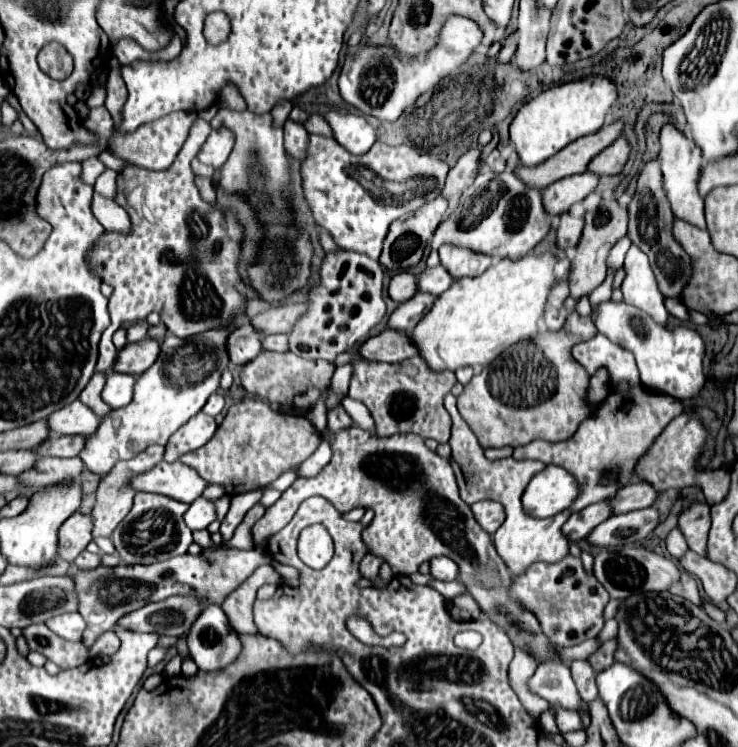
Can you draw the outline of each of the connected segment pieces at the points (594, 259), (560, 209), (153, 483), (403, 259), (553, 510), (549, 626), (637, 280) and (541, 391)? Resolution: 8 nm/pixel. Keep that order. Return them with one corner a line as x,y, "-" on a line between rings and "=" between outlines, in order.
601,199
595,211
585,213
585,227
581,241
577,245
577,253
571,259
569,267
569,297
579,299
581,295
589,295
603,279
605,279
605,261
611,247
627,233
627,209
621,207
615,199
=
585,171
579,175
571,175
567,179
559,179
547,189
543,189
543,207
551,215
563,215
565,211
571,209
577,201
583,201
593,189
597,187
599,177
=
163,461
155,465
149,473
135,477
133,487
137,491
151,491
183,503
193,503
207,489
207,481
203,481
203,477
195,473
195,469
187,467
181,461
=
439,195
433,201
427,201
415,213
407,213
407,215
399,217
397,221
393,221
391,227
389,227
389,233
385,237
385,243
383,243
383,251
381,251
379,263
385,269
391,269
391,271
399,271
399,269
405,271
405,269
417,265
421,261
421,257
423,257
425,247
429,245
429,239
431,239
433,231
437,229
437,225
441,223
445,213
447,213
447,199
443,195
=
547,465
533,475
523,493
523,511
531,517
551,517
567,509
579,493
579,485
563,467
=
567,555
559,563
533,563
525,575
515,577
511,595
541,621
543,633
557,645
573,647
597,637
603,629
603,609
609,601
605,587
583,571
581,559
=
637,245
629,247
625,255
625,269
627,269
627,277
621,285
623,301
643,309
659,325
667,325
669,311
663,305
665,297
657,289
657,281
649,267
647,255
=
573,311
563,329
555,333
543,331
527,341
517,341
491,365
483,367
479,375
473,375
457,397
457,407
477,435
479,445
483,449
503,445
519,447
533,439
569,439
579,423
595,411
595,405
587,405
587,371
573,359
571,349
595,337
595,333
593,319

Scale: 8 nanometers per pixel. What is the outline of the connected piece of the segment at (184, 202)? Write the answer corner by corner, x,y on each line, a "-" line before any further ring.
197,117
171,169
149,171
125,165
117,173
115,201
127,211
131,231
125,241
119,241
115,231
101,233
91,253
87,253
91,273
113,287
109,299
111,325
99,341
99,373
107,373
117,357
111,335
121,325
145,321
151,311
161,315
161,321
173,335
187,339
207,329
221,329
227,321
239,319
247,309
249,297
237,291
241,283
237,261
241,259
243,227
233,211
221,211
217,203
201,199
189,175
187,159
191,149
199,149
209,133
209,121

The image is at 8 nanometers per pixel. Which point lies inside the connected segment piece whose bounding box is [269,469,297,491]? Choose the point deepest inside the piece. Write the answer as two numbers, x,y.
283,481

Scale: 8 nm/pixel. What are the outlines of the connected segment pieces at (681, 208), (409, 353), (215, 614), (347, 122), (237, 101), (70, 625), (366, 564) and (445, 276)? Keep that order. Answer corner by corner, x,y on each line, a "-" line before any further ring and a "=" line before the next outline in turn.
665,123
661,127
659,135
661,135
659,163
661,163
661,171
663,171
663,185
665,185
667,197
671,201
671,211
677,217
681,217
701,229
706,229
707,225
705,217
703,217
703,199
697,193
697,179
699,179
699,173
703,167
703,157
699,153
699,147
689,137
685,137
685,133
679,131
673,123
=
391,329
381,331
375,337
369,337
365,343
359,345
357,351
367,361
385,361
385,363
399,363
403,359
417,355
417,349
411,345
407,333
=
207,605
187,633
187,647
199,669
213,671
235,661
241,641
229,627
223,609
219,605
=
331,111
325,115
325,119
331,123
339,145
355,155
367,153
367,149
371,149
375,143
375,129
363,117
=
227,85
223,91
221,91
221,99
217,103
219,107
229,107
229,109
235,109
235,111
245,111
247,105
243,101
243,97
239,95
239,91
231,85
=
79,613
55,615
45,625
49,629
53,629
53,633
57,633
59,637
69,639
69,641
81,641
81,635
83,635
83,629
85,629
85,621
=
367,553
361,563
359,563
359,571
361,571
361,577
369,579
373,583
373,587
385,587
385,581
379,577
379,567
381,567
383,559
=
437,265
433,269
425,269
423,273
417,275
417,291
421,293
431,293
431,295
441,295
449,285
453,283
451,275
447,273
445,267

